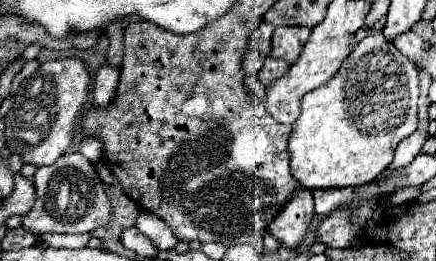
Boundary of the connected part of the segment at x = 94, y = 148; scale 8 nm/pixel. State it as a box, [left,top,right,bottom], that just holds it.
[79,137,102,163]

